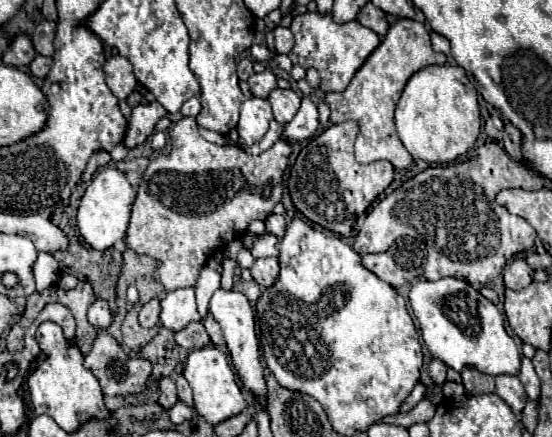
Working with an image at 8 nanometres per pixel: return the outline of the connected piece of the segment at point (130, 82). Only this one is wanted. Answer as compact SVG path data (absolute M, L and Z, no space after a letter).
M110 57L106 63L104 63L104 75L106 75L106 85L112 89L112 93L118 97L118 103L120 103L120 109L124 113L124 117L128 119L130 117L130 105L126 103L126 97L136 89L138 81L134 77L134 71L132 71L132 63L126 59L126 57Z

